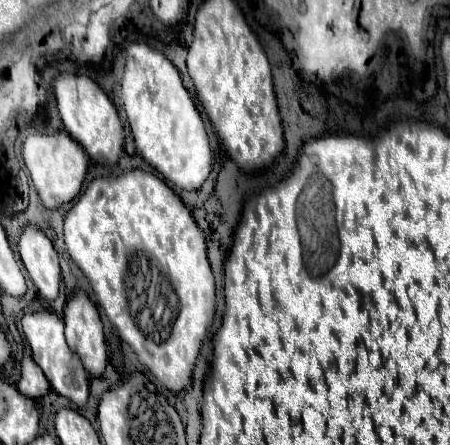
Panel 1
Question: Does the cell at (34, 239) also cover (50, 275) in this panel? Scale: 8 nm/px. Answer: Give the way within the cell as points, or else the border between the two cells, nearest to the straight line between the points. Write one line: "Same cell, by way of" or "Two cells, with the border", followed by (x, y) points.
Same cell, by way of (43, 256)

